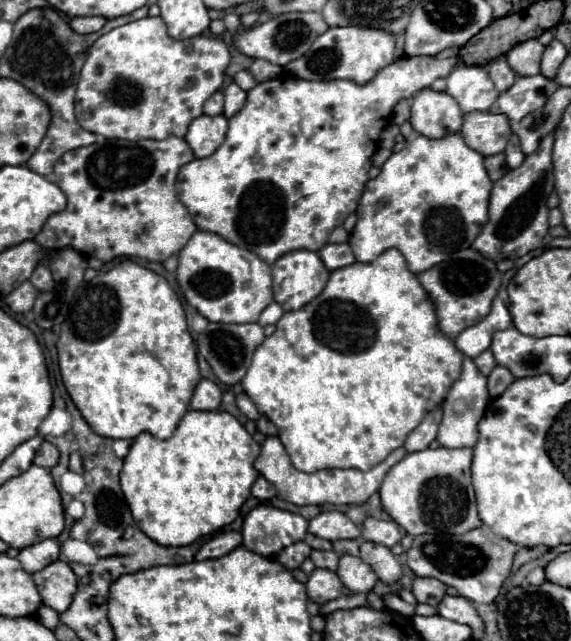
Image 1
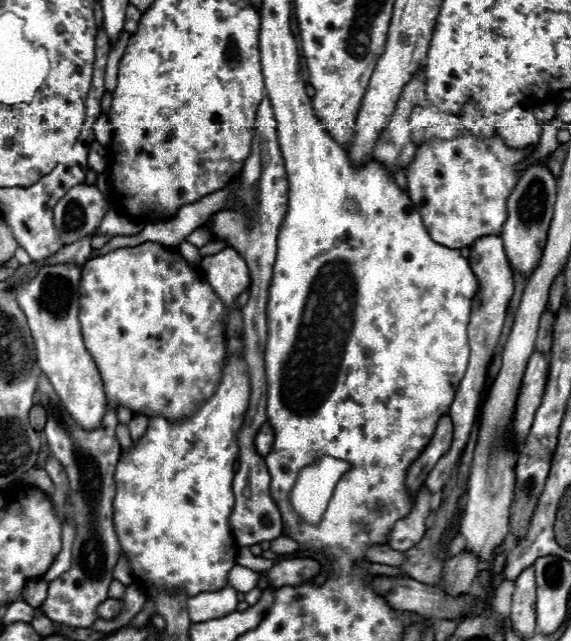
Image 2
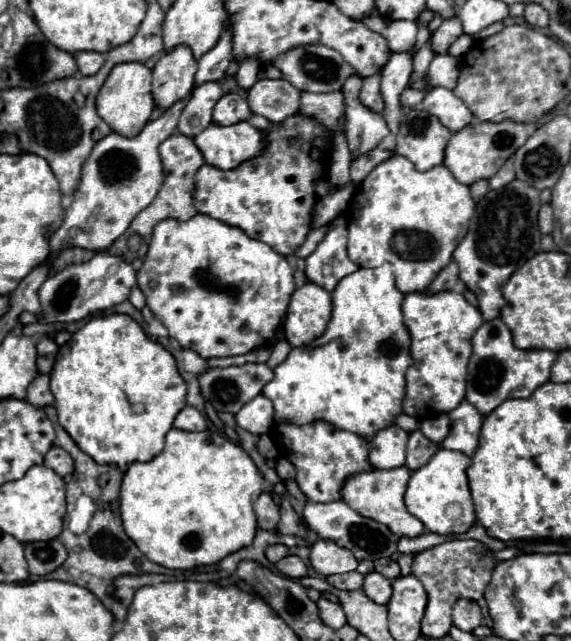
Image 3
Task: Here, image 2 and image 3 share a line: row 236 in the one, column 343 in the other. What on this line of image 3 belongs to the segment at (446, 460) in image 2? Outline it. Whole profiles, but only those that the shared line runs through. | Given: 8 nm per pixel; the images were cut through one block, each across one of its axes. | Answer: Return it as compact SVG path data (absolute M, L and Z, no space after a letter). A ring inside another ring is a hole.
M406 466L390 468L390 470L372 468L368 472L358 472L346 478L340 494L342 494L342 500L348 502L348 506L352 506L358 514L364 514L366 518L372 518L380 524L386 524L396 536L416 538L424 532L424 524L416 516L412 516L404 506L404 492L406 492L408 480L410 480L410 470Z

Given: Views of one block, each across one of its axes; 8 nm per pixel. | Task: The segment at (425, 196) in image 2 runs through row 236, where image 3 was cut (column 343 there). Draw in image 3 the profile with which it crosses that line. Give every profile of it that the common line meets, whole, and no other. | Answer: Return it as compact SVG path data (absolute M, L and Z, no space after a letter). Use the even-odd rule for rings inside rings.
M312 422L306 426L278 424L276 430L278 430L278 440L282 444L284 456L294 464L298 472L296 474L298 486L312 502L340 500L340 488L348 476L364 470L372 470L368 462L370 444L358 434L338 430L326 422Z

